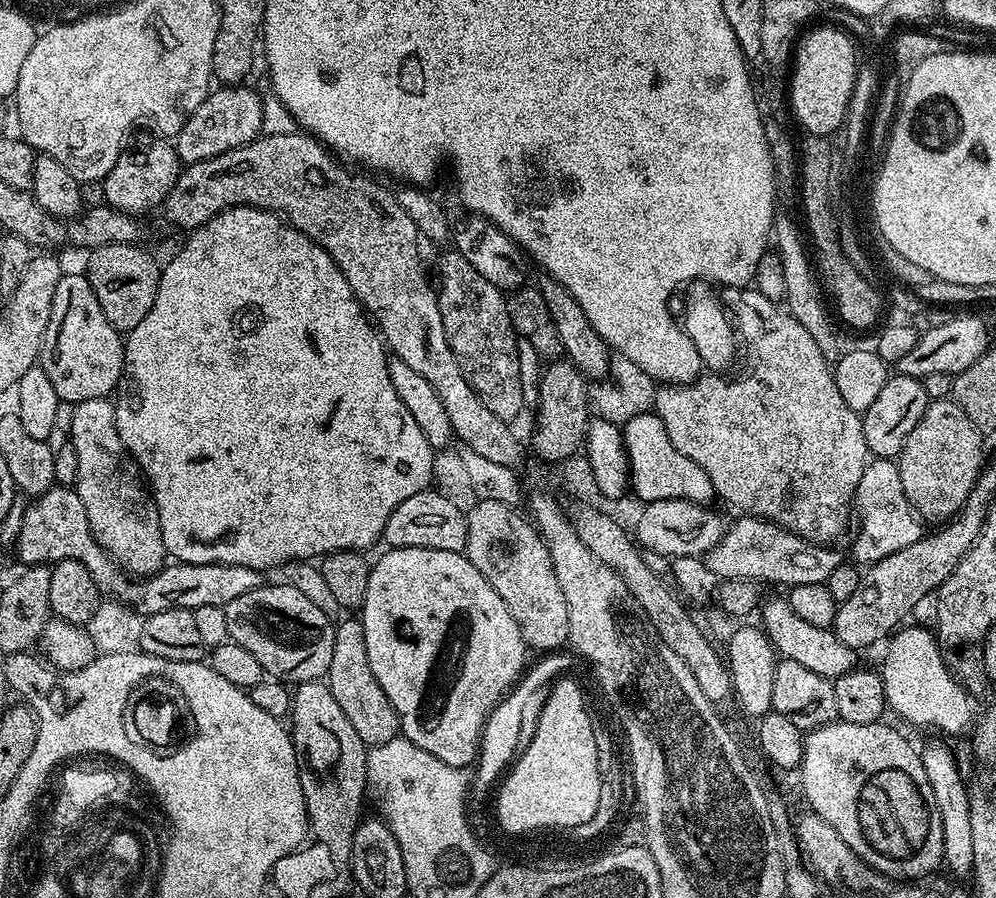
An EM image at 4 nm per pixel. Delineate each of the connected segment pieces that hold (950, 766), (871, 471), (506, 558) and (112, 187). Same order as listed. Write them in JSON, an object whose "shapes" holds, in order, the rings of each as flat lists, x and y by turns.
{"shapes":[[[928,740,924,748,919,749,930,790,934,790,934,802,938,805,938,814,942,818,942,850,944,851,943,867,949,868,956,876,971,877,974,866,974,841,970,827,970,791,960,777,960,768,956,765,956,756,940,740]],[[876,458,865,463,864,473,856,487,854,516,857,521,860,519,860,533,852,544,852,552,864,566,877,564,898,550,906,550,906,546,918,542,926,532,921,517,916,515,915,508,902,490,899,467,888,458]],[[481,499,475,503,466,512,468,529,464,555,480,571,482,578,494,586,498,598,506,602,529,649,537,648,542,652,540,654,548,654,544,652,565,647,570,618,566,614,566,598,562,586,558,586,558,574,554,574,554,562,550,550,544,545,544,537,527,519,524,521,511,504]],[[156,142,141,152,125,150,114,162,110,174,105,176,102,183,104,186,104,199,110,208,117,208,120,212,141,214,148,212,152,207,163,205,164,199,170,194,174,182,179,178,182,171,180,156,175,147,168,142]]]}

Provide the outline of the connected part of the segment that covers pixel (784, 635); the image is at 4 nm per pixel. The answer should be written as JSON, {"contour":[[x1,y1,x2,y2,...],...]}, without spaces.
{"contour":[[787,598,765,599,758,616,764,619,762,627,768,635,768,641,783,659,799,662,801,666,806,666,806,670,814,670,814,674,822,674,831,681,857,667,857,649,843,644,832,628,810,626,810,622,798,618,798,614,794,614,794,606,790,606]]}

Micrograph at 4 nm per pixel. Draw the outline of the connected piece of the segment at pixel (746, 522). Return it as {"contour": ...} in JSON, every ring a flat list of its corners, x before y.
{"contour":[[741,515,727,525,724,537,706,553,708,569,720,580,754,580,766,584,788,584,789,589,807,584,823,584,842,563,832,546,816,544,782,526,761,520,758,516]]}

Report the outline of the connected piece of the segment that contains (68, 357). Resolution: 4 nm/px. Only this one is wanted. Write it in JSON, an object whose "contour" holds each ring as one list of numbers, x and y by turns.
{"contour":[[61,275,38,361,59,400,75,406,90,398,111,397,124,374,124,342,125,337,102,314,98,294,94,294,87,275]]}

